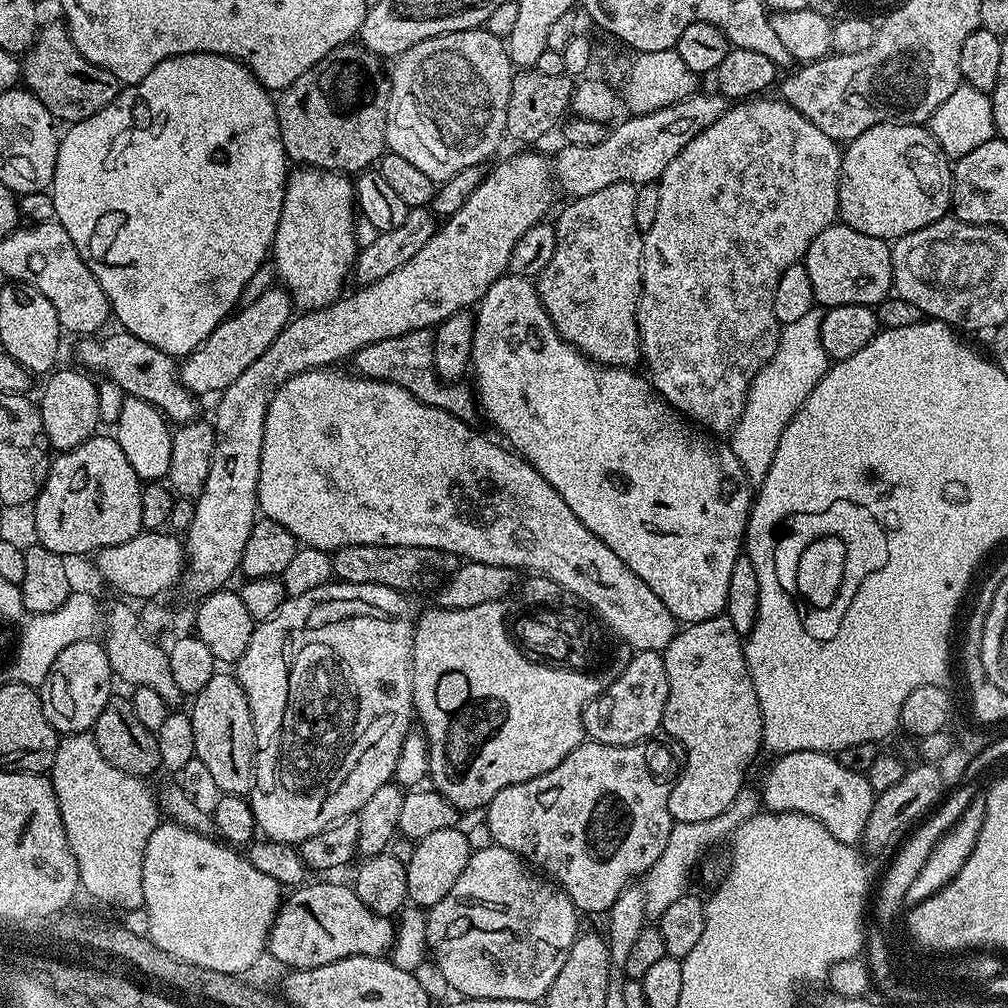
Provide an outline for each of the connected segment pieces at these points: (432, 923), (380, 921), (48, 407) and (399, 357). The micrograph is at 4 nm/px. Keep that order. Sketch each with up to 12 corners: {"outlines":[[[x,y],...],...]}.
{"outlines":[[[505,848],[427,909],[461,997],[543,1001],[578,909]],[[305,883],[266,951],[288,970],[391,953],[396,925],[355,887]],[[57,367],[38,399],[57,453],[97,435],[97,381]],[[419,328],[359,348],[369,380],[400,384],[459,420],[478,416],[476,393],[441,382],[432,332]]]}

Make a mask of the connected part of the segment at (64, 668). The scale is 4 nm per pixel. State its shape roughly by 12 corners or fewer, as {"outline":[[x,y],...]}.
{"outline":[[99,639],[66,646],[40,701],[60,734],[87,733],[113,699]]}

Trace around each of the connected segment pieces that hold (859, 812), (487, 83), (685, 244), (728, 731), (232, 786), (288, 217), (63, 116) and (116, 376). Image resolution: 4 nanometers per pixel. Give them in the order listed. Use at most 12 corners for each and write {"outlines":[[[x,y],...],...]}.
{"outlines":[[[827,752],[773,760],[767,811],[806,814],[855,845],[877,798]],[[483,27],[402,53],[384,139],[437,182],[508,131],[514,65]],[[736,102],[666,166],[650,383],[731,433],[774,290],[837,223],[842,148]],[[721,614],[662,655],[682,749],[675,822],[718,818],[762,752],[744,640]],[[231,671],[195,693],[198,764],[217,793],[256,778],[250,706]],[[300,166],[270,264],[297,309],[340,299],[356,266],[356,189]],[[63,23],[39,29],[22,84],[65,125],[110,106],[114,74]],[[123,330],[81,339],[81,369],[173,425],[197,397],[173,357]]]}

